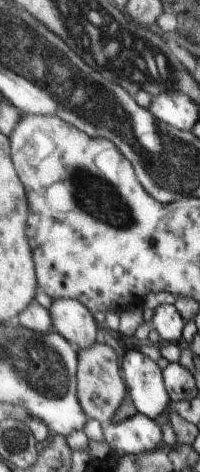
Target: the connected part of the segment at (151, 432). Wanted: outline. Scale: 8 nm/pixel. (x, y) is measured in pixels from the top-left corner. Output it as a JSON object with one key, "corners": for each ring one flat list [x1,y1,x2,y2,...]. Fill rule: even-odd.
{"corners":[[137,412,118,423,110,421,103,435,113,451,138,455,152,451,163,441,160,426,156,420]]}

